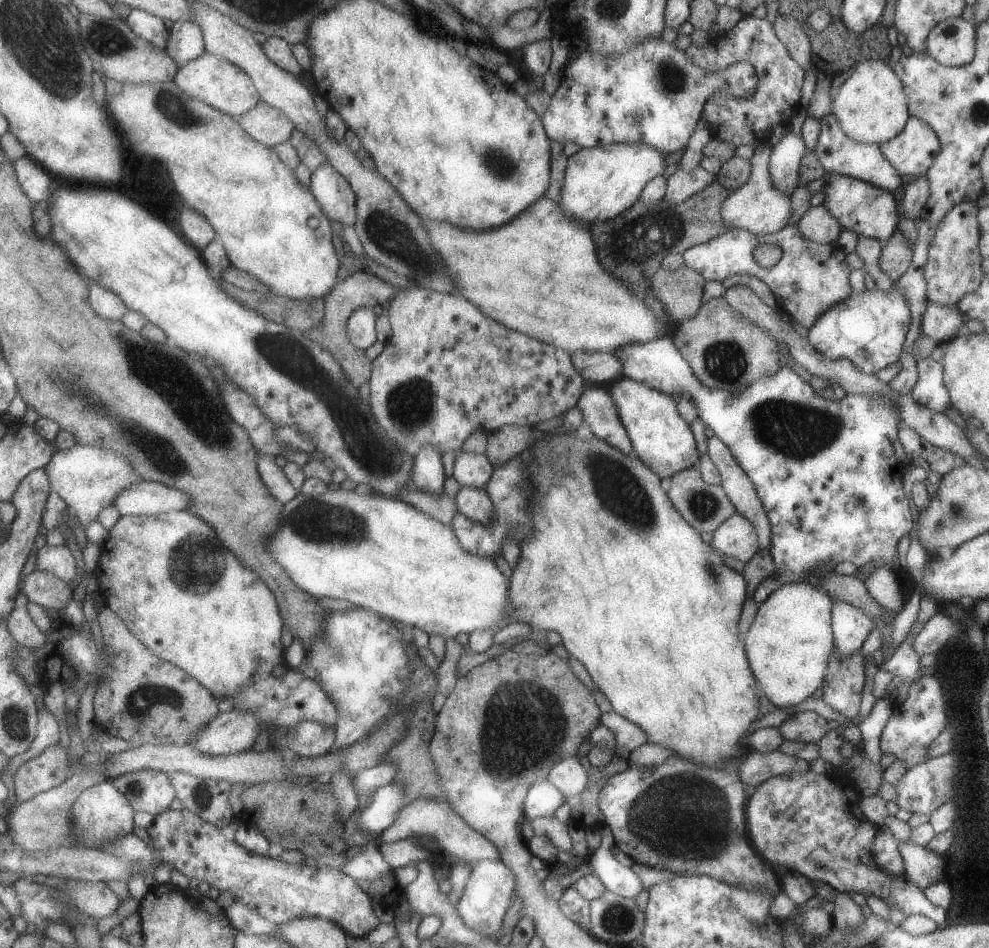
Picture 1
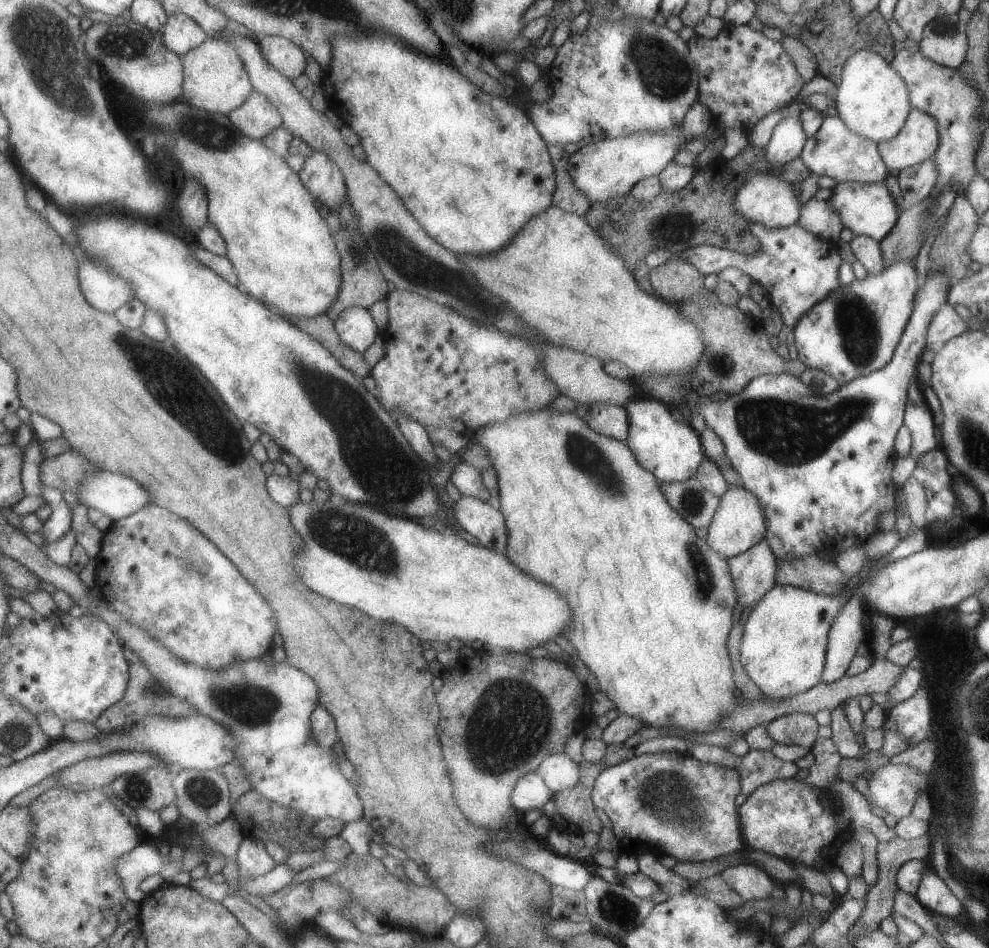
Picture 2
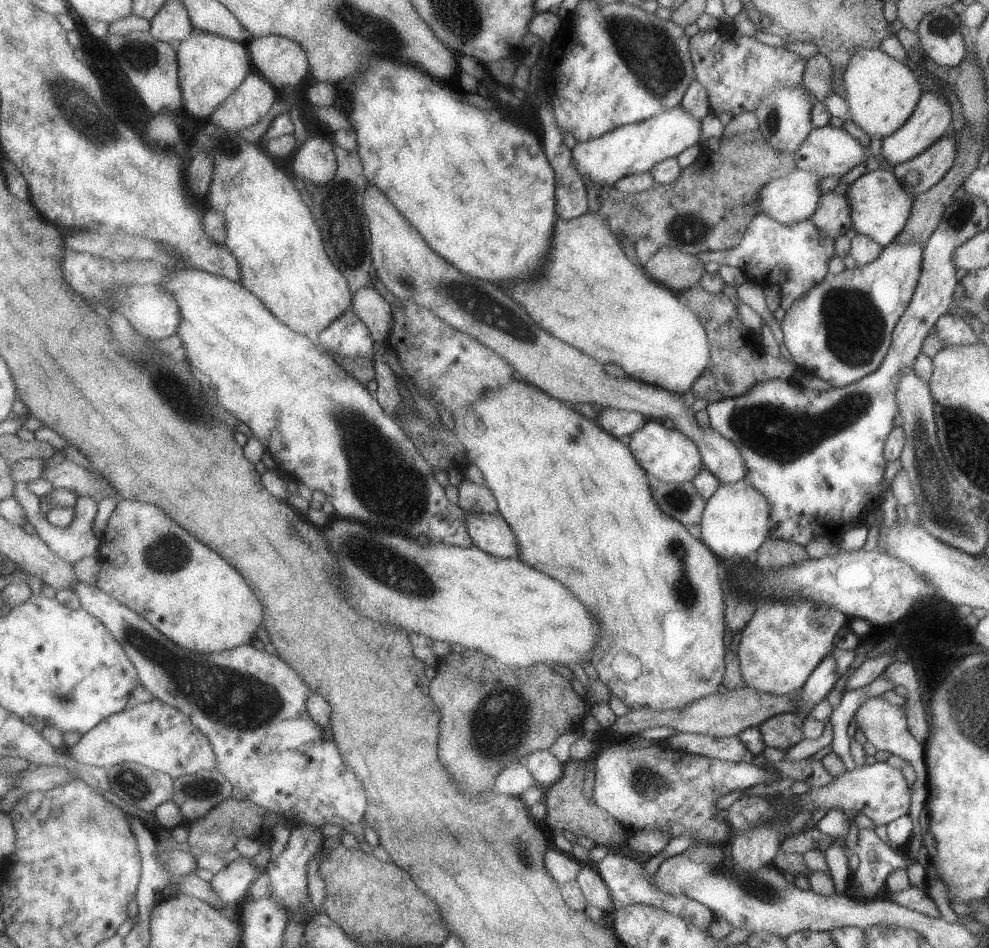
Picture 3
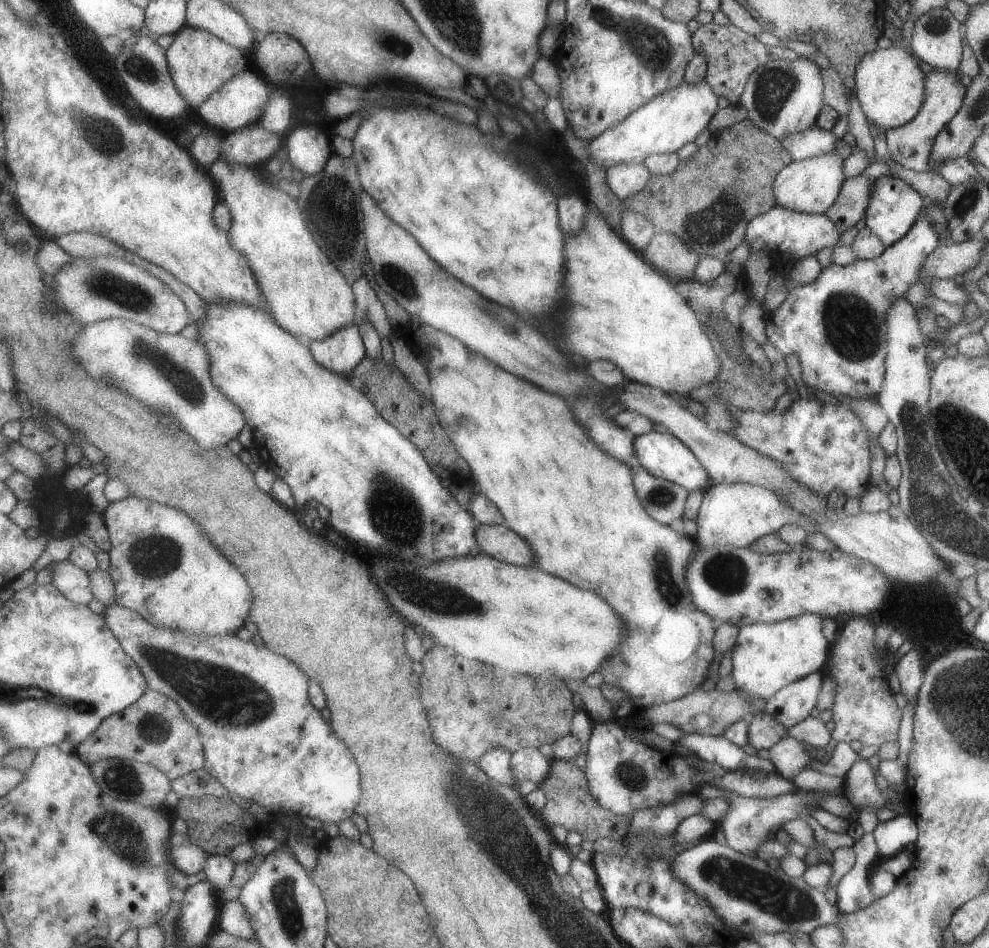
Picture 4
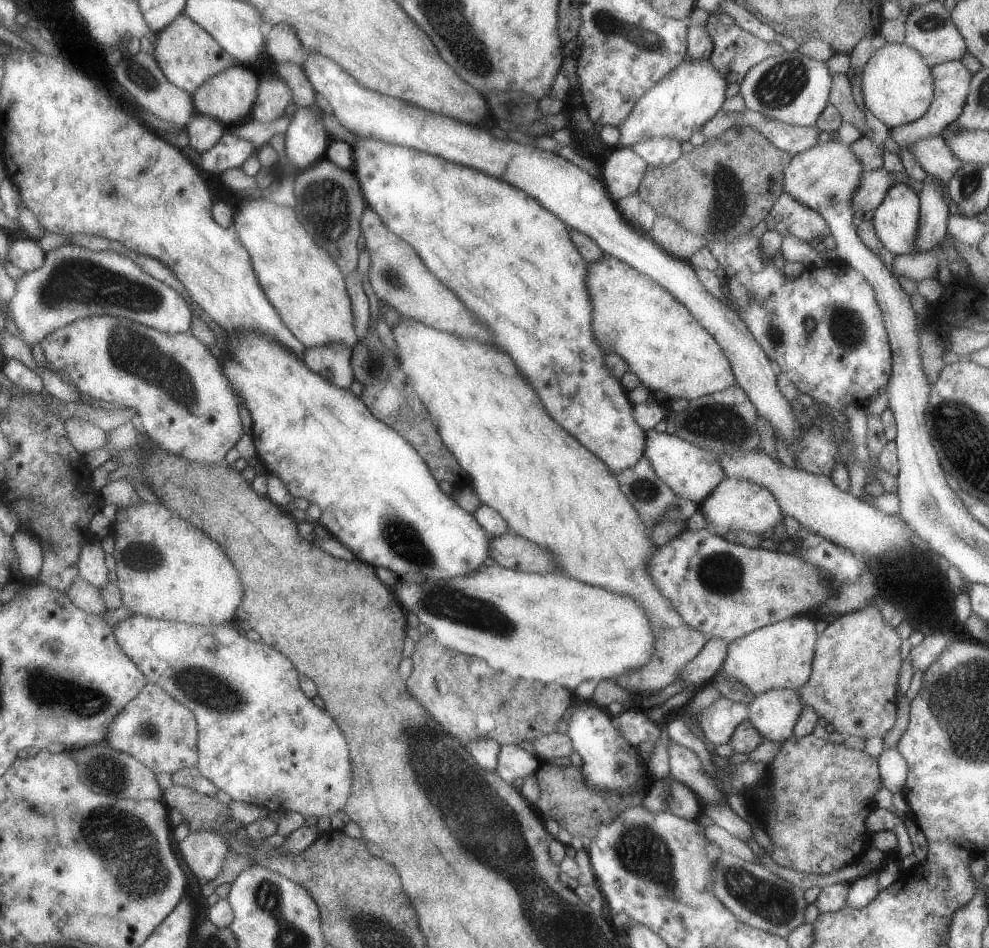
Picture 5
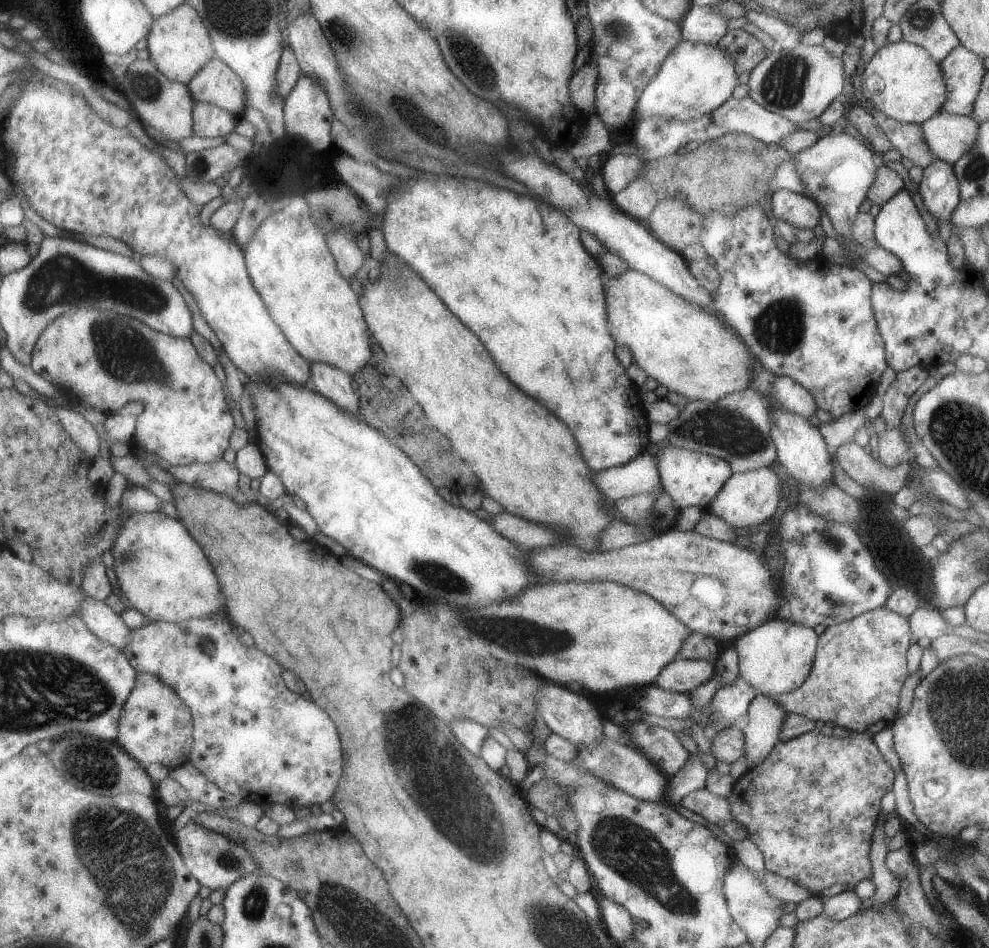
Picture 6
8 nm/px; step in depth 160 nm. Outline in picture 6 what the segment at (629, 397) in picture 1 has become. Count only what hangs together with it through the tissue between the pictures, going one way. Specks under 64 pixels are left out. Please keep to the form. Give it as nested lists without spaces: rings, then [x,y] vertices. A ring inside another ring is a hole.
[[[655,443],[652,445],[656,452],[661,453],[659,458],[656,458],[660,484],[679,510],[694,506],[707,511],[709,504],[714,501],[726,480],[733,474],[730,464],[720,458],[678,448],[670,443],[666,446],[656,446]]]

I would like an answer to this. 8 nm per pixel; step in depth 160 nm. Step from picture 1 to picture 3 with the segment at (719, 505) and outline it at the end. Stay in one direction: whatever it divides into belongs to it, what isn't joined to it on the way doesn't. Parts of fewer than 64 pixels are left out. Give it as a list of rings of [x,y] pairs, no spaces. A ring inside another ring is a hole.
[[[649,476],[649,485],[656,504],[684,526],[701,524],[706,500],[700,496],[693,481],[667,483]]]

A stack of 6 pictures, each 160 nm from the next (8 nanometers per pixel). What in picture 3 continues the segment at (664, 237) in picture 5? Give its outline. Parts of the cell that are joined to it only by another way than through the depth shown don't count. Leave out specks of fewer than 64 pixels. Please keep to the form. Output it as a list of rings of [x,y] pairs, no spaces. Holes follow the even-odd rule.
[[[662,246],[642,267],[652,280],[676,294],[700,285],[701,278],[706,272],[703,262],[697,255]]]

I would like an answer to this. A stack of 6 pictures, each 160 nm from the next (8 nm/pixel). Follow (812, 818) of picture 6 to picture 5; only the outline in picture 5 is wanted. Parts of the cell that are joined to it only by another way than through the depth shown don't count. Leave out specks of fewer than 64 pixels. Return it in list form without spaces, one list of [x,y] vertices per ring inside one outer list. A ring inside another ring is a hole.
[[[812,733],[802,738],[793,737],[784,741],[780,752],[768,764],[769,778],[764,788],[759,788],[761,796],[746,802],[751,811],[756,805],[762,804],[762,808],[768,814],[766,820],[762,820],[762,824],[771,838],[771,858],[780,866],[808,874],[828,874],[832,870],[858,862],[871,846],[872,834],[866,829],[864,821],[868,814],[877,808],[874,794],[883,786],[877,760],[864,750],[852,750],[844,743],[837,745],[829,740],[820,740]],[[768,788],[772,788],[774,795],[772,804],[766,804],[764,798],[764,792],[767,792]]]

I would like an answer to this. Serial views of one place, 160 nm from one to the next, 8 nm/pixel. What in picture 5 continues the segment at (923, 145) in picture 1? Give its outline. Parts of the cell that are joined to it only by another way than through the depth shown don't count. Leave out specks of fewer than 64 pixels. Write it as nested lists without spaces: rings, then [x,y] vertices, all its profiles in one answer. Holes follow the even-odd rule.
[[[961,60],[936,65],[931,68],[931,73],[933,76],[934,96],[926,114],[923,114],[922,118],[910,124],[894,127],[889,131],[890,136],[898,145],[899,157],[902,159],[905,172],[911,178],[922,181],[926,180],[929,175],[917,161],[911,143],[915,143],[918,139],[941,135],[946,130],[947,125],[962,114],[963,108],[967,103],[973,75],[971,70],[968,70]]]

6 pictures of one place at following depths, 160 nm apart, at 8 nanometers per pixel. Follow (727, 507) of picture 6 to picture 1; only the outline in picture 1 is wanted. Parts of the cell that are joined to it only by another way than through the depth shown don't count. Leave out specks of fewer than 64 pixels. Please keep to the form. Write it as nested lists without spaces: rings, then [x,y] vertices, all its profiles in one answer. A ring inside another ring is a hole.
[[[738,511],[714,531],[710,544],[722,555],[745,563],[761,548],[754,525]]]

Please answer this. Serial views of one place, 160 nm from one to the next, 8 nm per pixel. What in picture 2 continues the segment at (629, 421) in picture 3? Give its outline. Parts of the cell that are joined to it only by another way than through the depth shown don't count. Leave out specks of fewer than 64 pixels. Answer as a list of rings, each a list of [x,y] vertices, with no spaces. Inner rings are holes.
[[[595,402],[589,408],[587,421],[598,434],[626,442],[630,434],[629,418],[623,406]]]

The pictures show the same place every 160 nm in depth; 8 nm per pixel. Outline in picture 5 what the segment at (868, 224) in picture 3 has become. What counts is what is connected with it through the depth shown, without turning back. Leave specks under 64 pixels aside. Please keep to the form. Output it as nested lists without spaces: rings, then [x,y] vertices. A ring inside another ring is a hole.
[[[894,183],[886,192],[882,204],[874,212],[873,222],[876,234],[882,244],[895,255],[917,253],[917,239],[920,218],[920,199],[916,192],[902,183]]]

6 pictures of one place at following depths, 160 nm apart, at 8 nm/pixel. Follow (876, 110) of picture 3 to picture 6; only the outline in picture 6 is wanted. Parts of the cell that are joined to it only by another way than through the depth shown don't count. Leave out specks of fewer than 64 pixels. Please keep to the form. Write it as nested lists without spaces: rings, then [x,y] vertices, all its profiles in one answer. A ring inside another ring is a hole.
[[[905,41],[888,43],[880,48],[859,77],[863,100],[874,104],[888,118],[905,124],[922,125],[940,113],[948,100],[948,88],[939,63],[925,49]]]

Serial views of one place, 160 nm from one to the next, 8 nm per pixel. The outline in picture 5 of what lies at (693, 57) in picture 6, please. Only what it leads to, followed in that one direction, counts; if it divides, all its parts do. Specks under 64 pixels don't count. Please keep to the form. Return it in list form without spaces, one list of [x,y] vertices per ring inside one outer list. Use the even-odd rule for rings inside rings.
[[[690,58],[677,66],[670,75],[664,77],[658,84],[655,84],[646,94],[642,95],[626,117],[626,120],[619,125],[620,137],[615,148],[632,148],[641,139],[646,137],[668,137],[677,139],[679,143],[690,140],[694,132],[700,131],[704,124],[722,108],[726,100],[726,88],[728,83],[725,78],[713,67],[713,64],[708,60],[692,61]]]

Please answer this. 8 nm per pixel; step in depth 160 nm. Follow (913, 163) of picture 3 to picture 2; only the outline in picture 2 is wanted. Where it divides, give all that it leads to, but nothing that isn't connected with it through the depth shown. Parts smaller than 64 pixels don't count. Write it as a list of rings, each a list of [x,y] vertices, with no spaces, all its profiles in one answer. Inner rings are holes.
[[[932,157],[895,174],[899,180],[902,196],[905,198],[904,206],[908,208],[929,198],[937,179],[937,165]]]

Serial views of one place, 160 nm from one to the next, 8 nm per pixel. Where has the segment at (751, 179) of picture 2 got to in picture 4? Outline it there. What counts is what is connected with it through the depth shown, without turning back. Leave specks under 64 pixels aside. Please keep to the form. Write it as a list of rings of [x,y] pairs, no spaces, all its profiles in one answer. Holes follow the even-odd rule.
[[[837,152],[803,161],[792,161],[775,176],[775,204],[799,213],[825,213],[836,202],[842,183],[846,180],[843,159]]]

